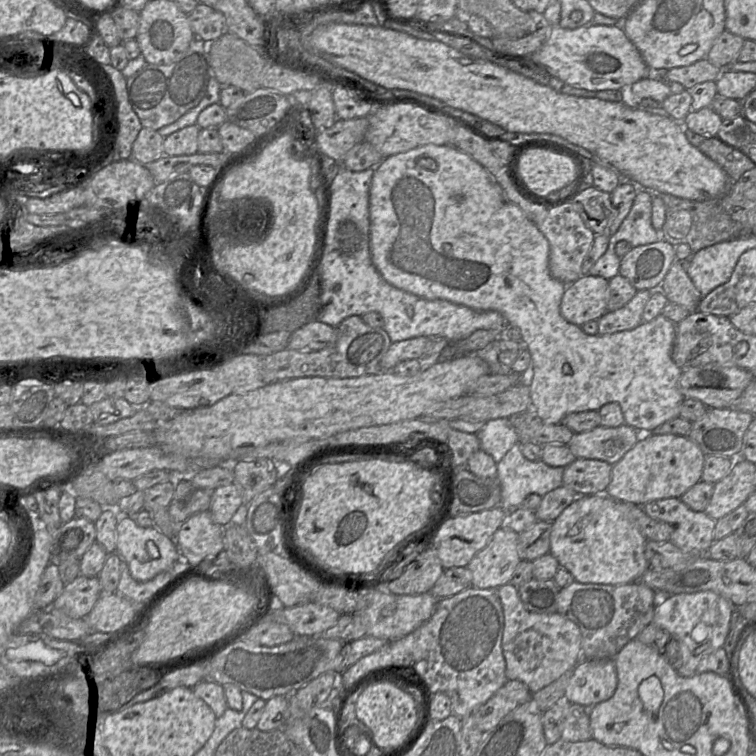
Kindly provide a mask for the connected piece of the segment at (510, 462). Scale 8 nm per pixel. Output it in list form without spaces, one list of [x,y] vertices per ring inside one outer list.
[[[515,444],[497,463],[497,478],[501,485],[501,504],[506,512],[522,506],[528,495],[537,494],[541,497],[563,485],[564,467],[551,467],[541,461],[530,461],[521,452],[520,444]]]

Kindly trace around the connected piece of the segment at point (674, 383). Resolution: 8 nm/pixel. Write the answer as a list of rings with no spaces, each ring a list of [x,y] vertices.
[[[428,144],[383,158],[370,183],[369,219],[372,261],[389,284],[427,300],[446,300],[476,311],[498,311],[505,317],[508,325],[519,329],[522,336],[522,346],[531,355],[531,369],[530,373],[527,374],[530,408],[545,424],[560,424],[571,413],[599,411],[607,404],[618,404],[623,413],[624,424],[633,427],[641,434],[651,432],[665,422],[679,417],[685,397],[679,389],[679,379],[683,370],[672,359],[676,325],[663,315],[659,315],[650,322],[641,323],[632,330],[606,335],[588,335],[582,331],[580,326],[567,322],[560,313],[560,304],[567,285],[554,279],[549,272],[548,240],[525,213],[504,196],[502,190],[492,181],[486,169],[468,154],[452,145]]]

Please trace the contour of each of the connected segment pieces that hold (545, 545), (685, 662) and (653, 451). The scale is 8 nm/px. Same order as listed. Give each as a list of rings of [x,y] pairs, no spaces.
[[[539,521],[519,534],[518,554],[521,560],[533,561],[550,550],[552,522]]]
[[[710,590],[674,594],[655,607],[652,623],[679,640],[682,665],[676,671],[678,675],[682,677],[695,675],[699,662],[724,646],[731,616],[736,608],[729,600]]]
[[[641,435],[636,444],[612,466],[606,495],[625,503],[643,506],[665,498],[680,498],[702,480],[705,455],[688,436]]]

